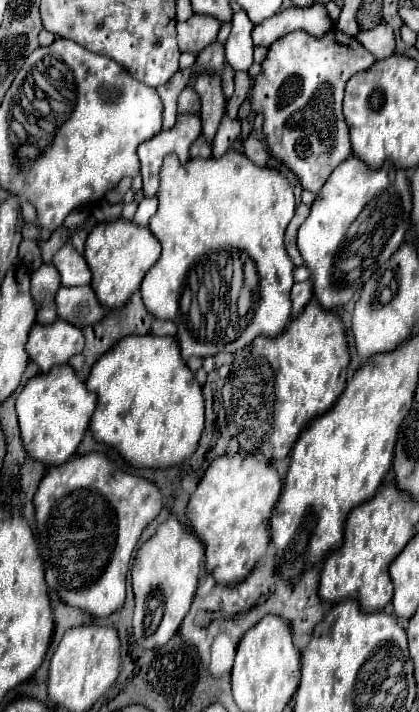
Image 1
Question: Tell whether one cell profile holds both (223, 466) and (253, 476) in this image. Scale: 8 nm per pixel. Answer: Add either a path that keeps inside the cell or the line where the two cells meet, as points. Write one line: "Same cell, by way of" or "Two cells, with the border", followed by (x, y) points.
Same cell, by way of (231, 483), (253, 478)

